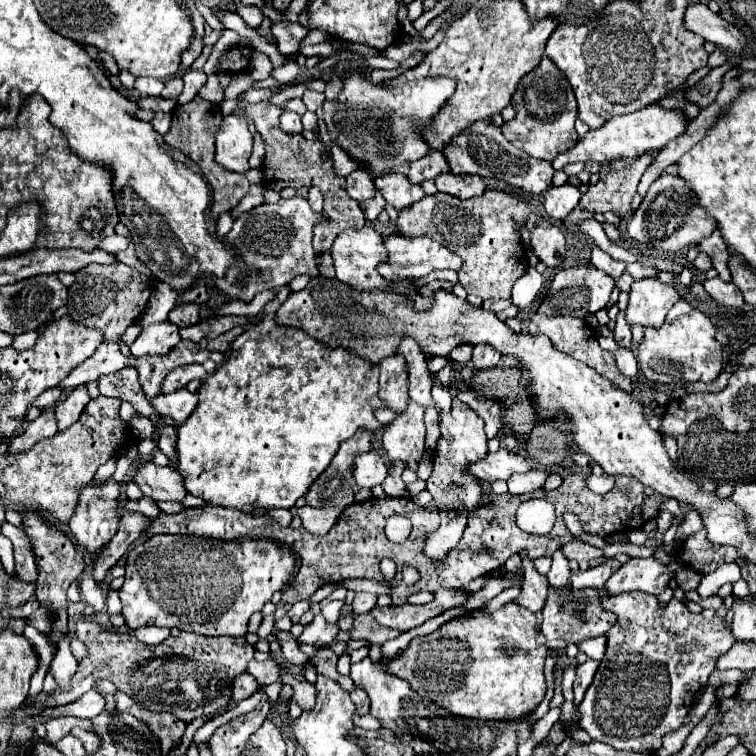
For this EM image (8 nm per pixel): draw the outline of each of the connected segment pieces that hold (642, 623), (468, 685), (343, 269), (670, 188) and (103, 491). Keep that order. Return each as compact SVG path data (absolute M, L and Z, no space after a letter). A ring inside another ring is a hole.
M611 558L597 568L589 568L585 572L577 570L571 576L571 588L575 590L583 590L583 588L601 590L601 606L605 606L605 610L617 616L617 622L605 632L605 638L607 638L605 658L599 664L597 674L589 690L585 692L583 702L579 704L579 714L581 714L579 726L593 740L609 744L617 750L637 750L637 752L653 754L661 748L661 738L683 724L685 716L689 714L689 708L693 706L695 692L701 686L707 686L707 680L715 670L717 658L725 654L735 642L729 626L721 616L713 616L711 620L705 620L701 614L689 612L689 608L675 598L671 598L671 602L661 608L653 594L639 591L613 594L613 596L605 594L605 582L619 570L619 566L621 564ZM617 654L641 654L651 662L613 662Z
M507 602L503 608L499 608L493 614L481 614L473 612L467 618L453 618L445 622L439 630L435 630L429 636L415 638L405 652L401 652L395 660L387 662L387 668L391 674L407 680L411 688L431 698L437 706L449 710L451 714L463 716L463 718L475 718L475 720L517 720L531 714L543 700L547 692L545 684L545 654L547 648L535 644L535 628L537 618L527 608ZM463 648L469 648L471 660L465 664L463 674L457 676L457 656L463 656Z
M363 226L361 230L345 230L341 232L331 248L331 256L335 262L335 270L337 270L337 280L345 282L347 286L355 288L357 292L369 292L369 290L385 290L391 289L397 293L413 297L415 291L409 282L400 281L398 283L385 282L379 272L377 272L377 264L387 260L387 250L383 246L383 236L379 236L373 226Z
M661 176L647 190L641 206L627 220L627 236L639 244L653 246L667 254L677 254L687 246L695 246L715 230L713 218L699 206L697 196L679 176Z
M107 478L105 482L99 480L91 480L89 484L83 486L83 490L77 496L77 506L75 506L75 514L69 520L71 532L75 536L75 540L85 546L85 550L89 552L99 552L109 538L113 538L113 534L117 532L117 510L119 510L119 496L121 496L121 482Z

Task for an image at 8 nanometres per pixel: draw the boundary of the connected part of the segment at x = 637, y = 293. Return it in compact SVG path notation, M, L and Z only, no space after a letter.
M659 278L635 280L629 290L629 306L625 318L629 324L641 326L661 326L669 308L679 300L679 292L663 284Z

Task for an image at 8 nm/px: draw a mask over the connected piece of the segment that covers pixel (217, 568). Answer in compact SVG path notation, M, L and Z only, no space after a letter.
M151 536L139 540L127 554L125 584L119 590L123 602L123 616L129 628L163 626L205 636L245 636L247 622L255 612L261 612L271 596L285 588L297 570L297 556L285 544L267 538L241 540L213 540L199 536Z

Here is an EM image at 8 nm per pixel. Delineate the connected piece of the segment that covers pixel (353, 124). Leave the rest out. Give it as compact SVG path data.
M359 70L345 74L345 86L339 92L339 96L331 102L325 100L323 112L325 112L325 124L327 132L333 140L333 144L341 146L361 168L375 172L375 176L383 176L385 170L391 170L393 166L407 164L421 160L431 150L425 146L425 138L421 138L421 126L429 126L433 118L439 114L439 110L445 106L445 102L453 96L453 90L457 90L457 80L453 78L421 78L419 82L405 82L403 86L381 86L373 84L365 78Z

